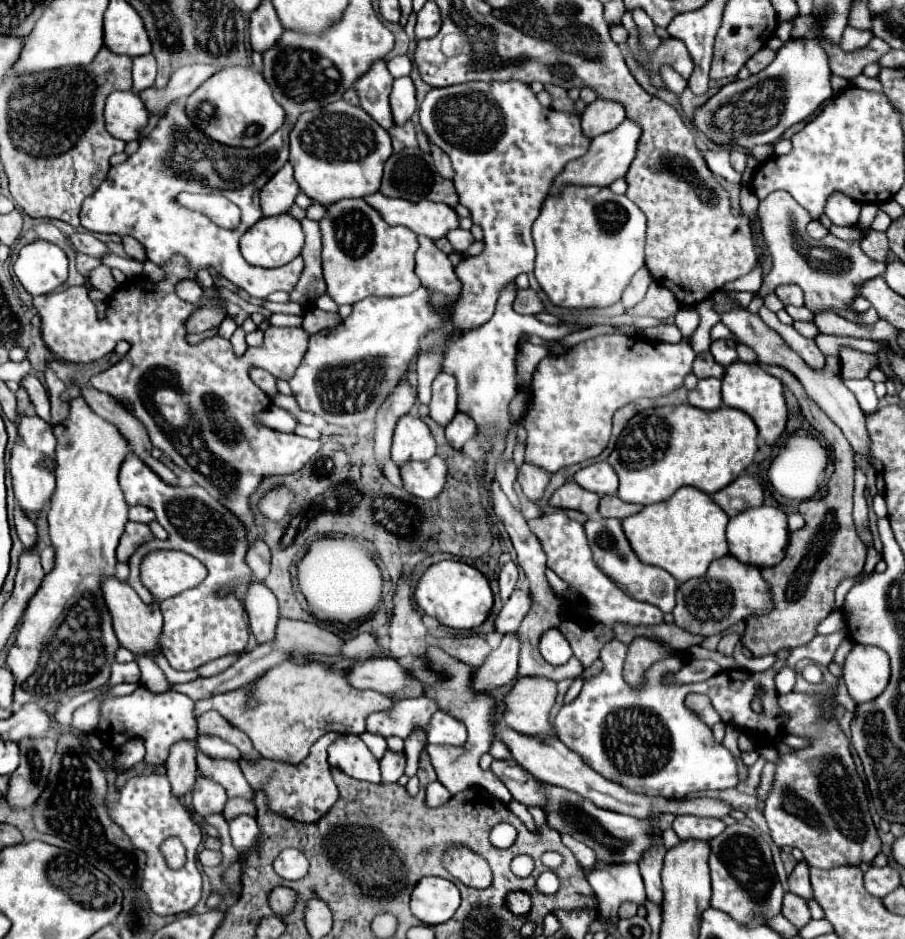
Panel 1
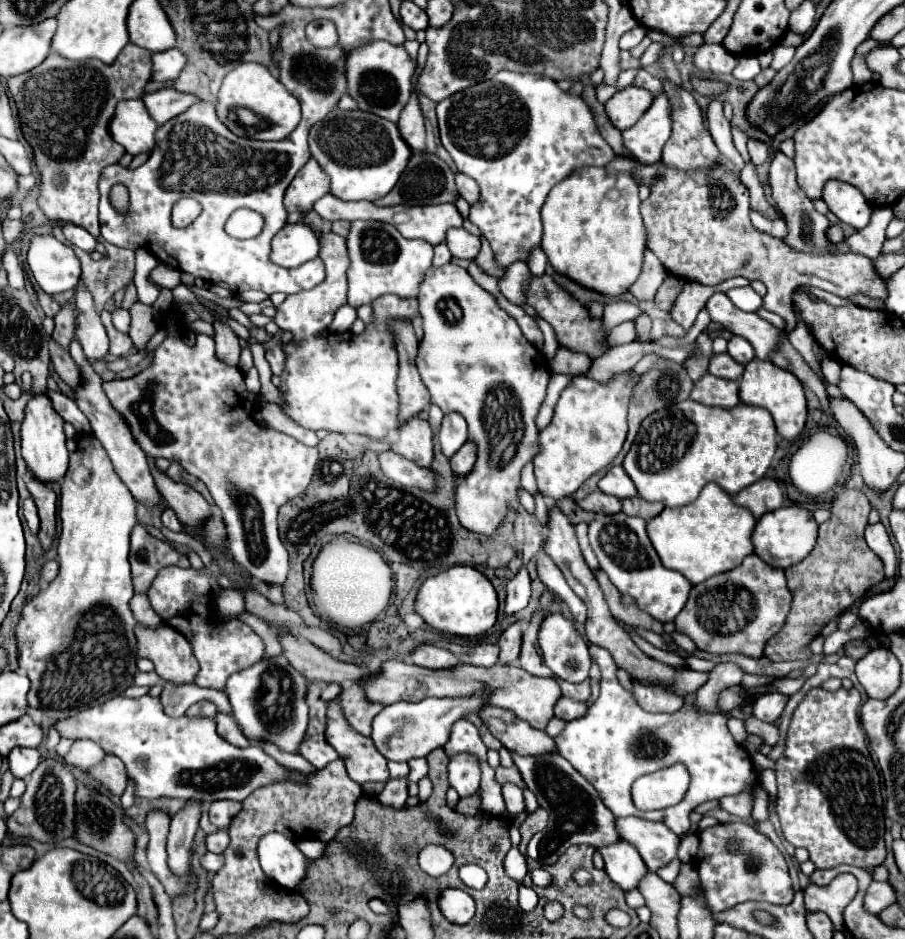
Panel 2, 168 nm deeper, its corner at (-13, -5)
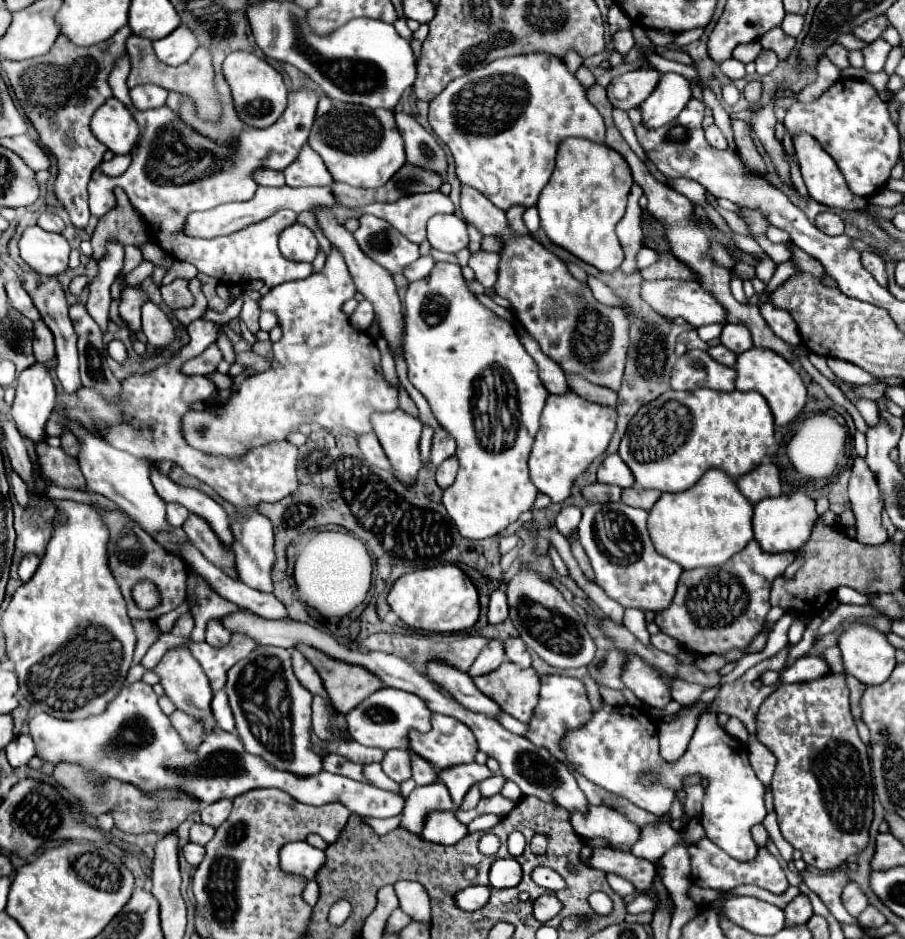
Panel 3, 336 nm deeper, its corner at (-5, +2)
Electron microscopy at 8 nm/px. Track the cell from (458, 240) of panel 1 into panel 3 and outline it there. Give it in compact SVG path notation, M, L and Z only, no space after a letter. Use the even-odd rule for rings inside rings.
M435 215L427 223L427 241L437 251L457 253L469 245L467 223L457 215Z

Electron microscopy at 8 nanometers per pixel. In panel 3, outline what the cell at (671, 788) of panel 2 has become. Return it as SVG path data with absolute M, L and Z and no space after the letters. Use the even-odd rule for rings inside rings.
M691 705L691 707L683 707L679 711L679 719L675 719L673 723L659 723L657 731L659 731L659 747L661 747L661 757L669 763L675 763L677 759L683 757L683 753L687 751L689 739L697 727L697 717L699 713L705 709L707 705Z

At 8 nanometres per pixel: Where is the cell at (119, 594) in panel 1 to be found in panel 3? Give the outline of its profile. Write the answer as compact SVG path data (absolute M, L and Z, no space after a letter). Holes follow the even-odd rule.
M177 647L177 649L165 653L165 657L161 659L161 663L159 663L153 671L161 677L161 685L163 685L165 693L167 693L167 697L175 703L177 709L181 709L183 713L187 713L187 715L193 717L195 721L199 721L205 729L215 729L213 711L211 711L213 691L211 691L209 679L205 677L203 669L201 669L199 663L193 659L193 655L189 653L187 647Z

